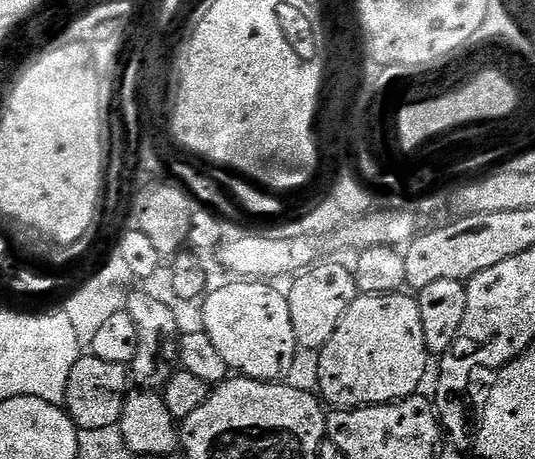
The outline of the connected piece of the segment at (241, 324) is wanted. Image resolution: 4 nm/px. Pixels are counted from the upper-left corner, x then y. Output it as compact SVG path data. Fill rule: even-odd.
M230 280L227 286L218 286L209 291L201 299L200 307L202 306L202 326L201 329L208 336L208 340L212 340L212 345L216 347L216 352L220 352L220 356L224 356L224 364L230 366L231 371L237 372L243 378L255 378L261 382L276 382L285 379L285 374L290 374L294 370L294 353L299 353L300 347L296 336L292 332L292 312L290 311L290 299L285 293L282 294L277 290L277 285L271 284L266 280Z

